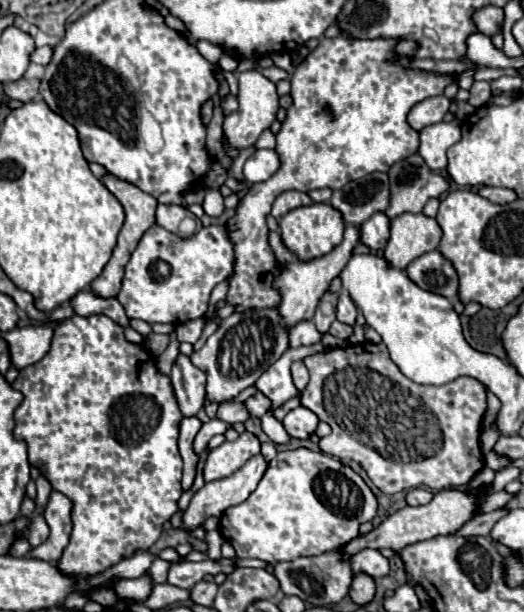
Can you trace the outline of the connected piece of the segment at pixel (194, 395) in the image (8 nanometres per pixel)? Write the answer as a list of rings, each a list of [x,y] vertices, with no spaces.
[[[178,354],[172,372],[172,388],[184,416],[194,416],[206,402],[206,374],[184,354]]]

